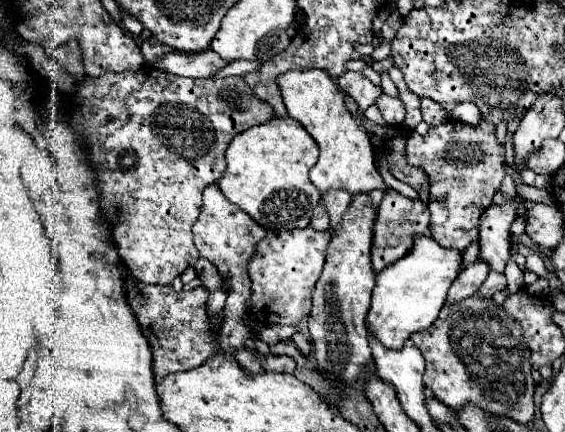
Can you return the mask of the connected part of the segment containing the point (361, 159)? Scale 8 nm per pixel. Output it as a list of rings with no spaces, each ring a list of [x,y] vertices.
[[[323,70],[285,72],[279,76],[277,84],[281,88],[289,116],[299,120],[319,144],[321,156],[317,164],[311,168],[309,178],[321,194],[329,190],[345,190],[351,196],[355,196],[361,192],[389,188],[385,180],[381,178],[379,170],[375,168],[373,146],[369,138],[365,136],[365,130],[351,118],[343,102],[343,92],[345,92],[357,102],[359,109],[364,112],[382,94],[382,89],[377,84],[373,84],[360,72],[347,71],[343,76],[333,79],[329,78]]]

